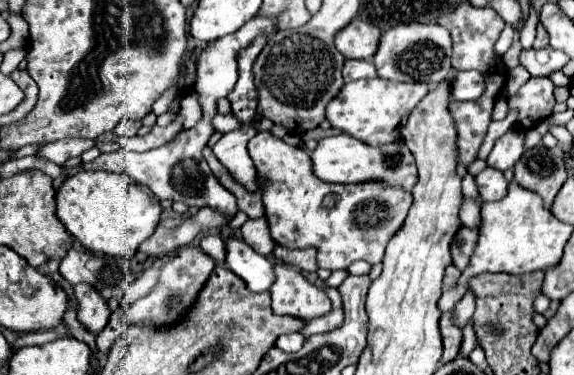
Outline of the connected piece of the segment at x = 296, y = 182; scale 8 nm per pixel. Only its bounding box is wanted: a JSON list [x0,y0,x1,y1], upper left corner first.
[249,130,413,270]

